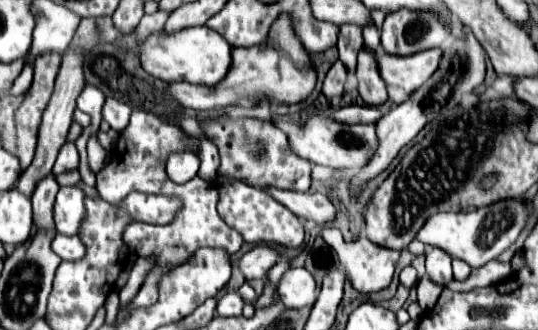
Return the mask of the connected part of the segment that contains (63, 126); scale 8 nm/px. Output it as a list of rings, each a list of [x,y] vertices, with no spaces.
[[[68,49],[62,57],[62,67],[60,73],[56,77],[56,89],[52,93],[52,99],[42,115],[42,123],[40,123],[40,131],[38,131],[38,145],[36,145],[36,155],[32,165],[20,175],[16,187],[22,191],[22,195],[30,197],[30,191],[34,191],[34,183],[38,183],[38,179],[42,179],[42,175],[48,175],[52,171],[52,165],[56,161],[56,155],[60,151],[60,147],[66,141],[70,123],[72,123],[72,113],[76,109],[76,99],[84,87],[84,53],[78,49]]]

